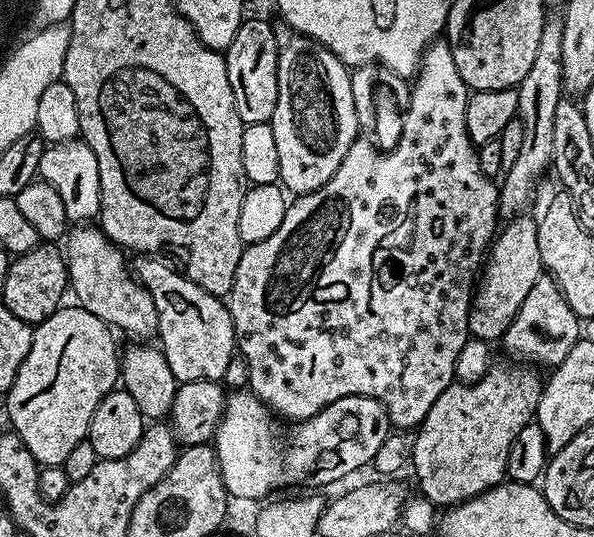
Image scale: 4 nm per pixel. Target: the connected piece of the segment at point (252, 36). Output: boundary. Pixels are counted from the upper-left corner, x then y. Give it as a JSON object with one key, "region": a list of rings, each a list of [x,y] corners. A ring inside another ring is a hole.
{"region":[[[246,18],[238,26],[238,34],[234,34],[234,42],[226,50],[228,61],[228,77],[230,90],[234,94],[234,106],[238,110],[238,118],[245,124],[267,124],[274,114],[274,106],[278,106],[278,46],[276,30],[264,20]]]}

